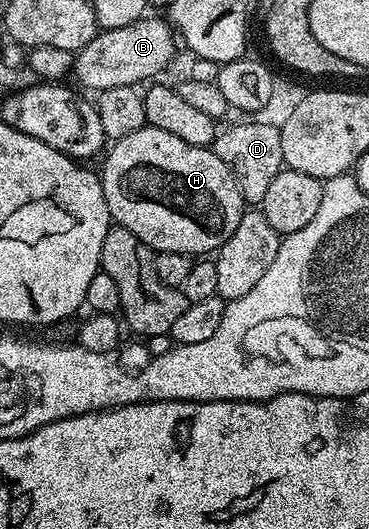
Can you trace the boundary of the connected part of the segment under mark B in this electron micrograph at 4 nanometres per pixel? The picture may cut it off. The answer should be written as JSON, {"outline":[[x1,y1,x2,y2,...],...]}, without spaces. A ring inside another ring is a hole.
{"outline":[[145,16,139,18,137,22,134,24,126,24,122,28,114,28,113,30,100,30,94,36,94,40,90,40,90,44,86,44,80,50,75,51,74,61,70,67,71,73,74,75,76,73,76,78,81,82,82,85,85,86,86,89,92,90,91,92,99,92,102,90,109,90,110,88,118,88,119,86,136,86,137,84,141,84,140,82,147,83,149,80,147,78,152,78,155,74,160,74,164,69,167,68,168,65,172,62,172,53,175,52,176,46,178,50,178,42,174,37,174,30,171,25,163,17,160,18,151,18,151,16]]}

